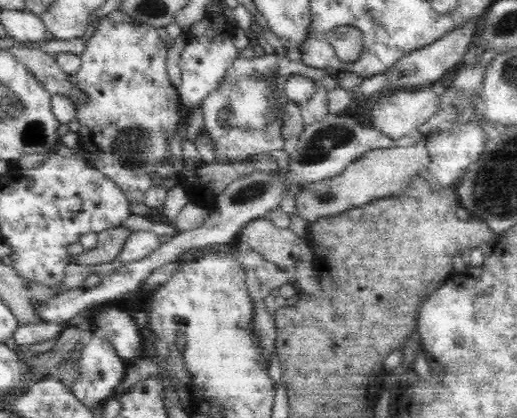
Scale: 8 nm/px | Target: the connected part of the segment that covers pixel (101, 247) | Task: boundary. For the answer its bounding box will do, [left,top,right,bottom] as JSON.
[69,228,129,265]

